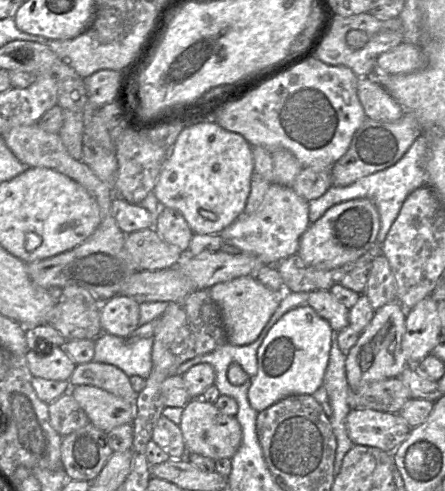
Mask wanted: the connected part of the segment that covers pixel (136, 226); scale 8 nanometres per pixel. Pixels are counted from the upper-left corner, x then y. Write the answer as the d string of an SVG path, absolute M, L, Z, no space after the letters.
M113 196L111 215L125 234L153 228L153 220L148 210L139 204L130 204L121 197Z

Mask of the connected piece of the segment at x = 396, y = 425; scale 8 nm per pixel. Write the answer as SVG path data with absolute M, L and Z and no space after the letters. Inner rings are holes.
M352 409L346 417L347 434L355 445L392 453L409 435L411 427L399 414L373 409Z

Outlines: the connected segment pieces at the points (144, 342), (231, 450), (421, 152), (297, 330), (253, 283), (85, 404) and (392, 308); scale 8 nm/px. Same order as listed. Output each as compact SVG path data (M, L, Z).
M102 333L94 339L92 361L114 365L128 377L138 375L146 379L152 368L153 341L153 337L125 339Z
M201 398L191 399L184 407L179 424L187 453L196 453L213 460L231 459L242 442L242 428L236 416L221 412L215 405Z
M421 133L411 144L405 154L392 166L362 177L348 186L331 186L320 197L308 201L309 222L316 222L330 207L340 202L367 198L376 206L380 217L380 228L376 244L382 246L388 231L397 218L403 202L415 189L428 184L425 169L425 160L429 149L429 140Z
M309 305L287 312L258 349L258 373L248 392L252 408L260 413L287 396L315 393L323 385L335 334L329 322Z
M254 275L241 276L212 286L209 293L221 310L228 343L243 346L256 341L286 292L290 291L273 291L267 288Z
M81 385L72 386L69 392L85 411L89 422L104 432L131 424L134 419L135 408L132 403L103 389Z
M398 301L388 303L375 311L373 319L346 355L346 378L350 389L398 377L411 365L402 349L405 321L406 310Z

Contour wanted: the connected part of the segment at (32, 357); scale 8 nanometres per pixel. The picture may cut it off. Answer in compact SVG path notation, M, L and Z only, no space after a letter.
M63 347L51 350L29 350L26 353L30 373L46 380L69 380L76 364Z

